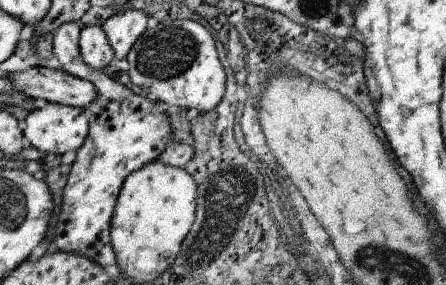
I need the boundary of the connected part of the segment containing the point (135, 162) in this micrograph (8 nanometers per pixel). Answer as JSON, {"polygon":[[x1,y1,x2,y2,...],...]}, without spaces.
{"polygon":[[68,23,52,33,52,53,56,55,62,71,90,81,96,87,96,101,86,107,92,117,88,137,76,151,76,159,70,165,62,207,50,233,50,249,78,253,106,267,116,265,114,249,110,243,110,221,124,179,132,175,132,171,140,171,148,163,154,163,168,147,168,141,174,139,170,137,174,133,170,133,168,117,154,109,156,103,152,99,142,99,140,95,134,95,130,89,110,79,108,73,84,65,80,59,80,31,80,23]]}

